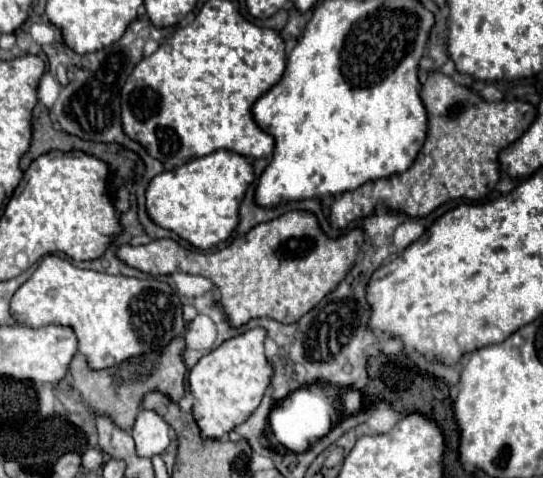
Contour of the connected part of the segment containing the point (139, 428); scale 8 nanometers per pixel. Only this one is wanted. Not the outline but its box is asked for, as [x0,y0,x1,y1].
[130,410,170,458]

